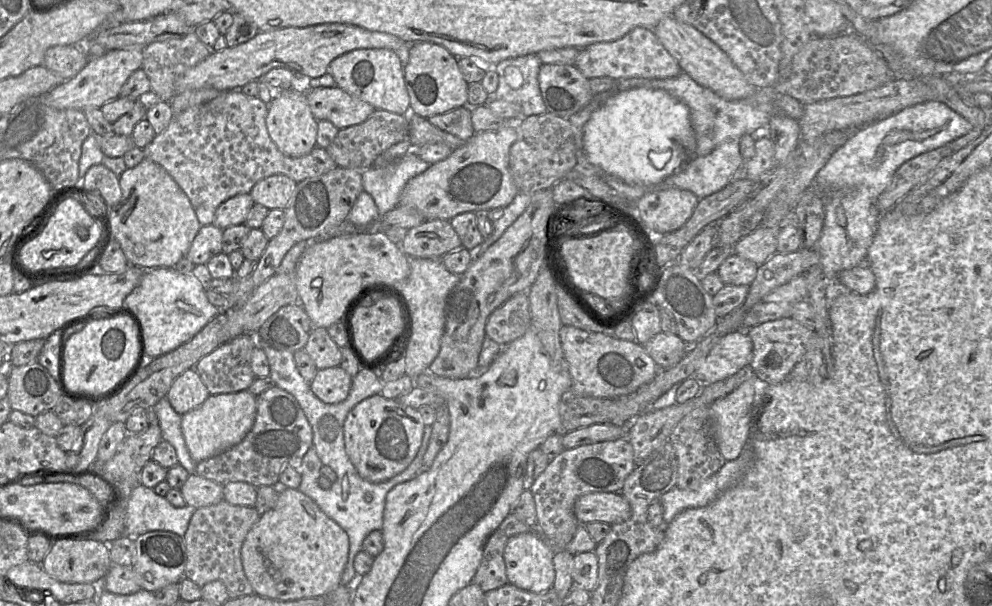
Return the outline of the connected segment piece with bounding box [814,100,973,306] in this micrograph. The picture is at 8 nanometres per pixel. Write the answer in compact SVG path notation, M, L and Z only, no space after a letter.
M929 100L859 128L832 153L814 179L824 204L824 224L814 249L818 252L819 265L826 277L828 306L836 297L851 291L840 283L838 273L866 265L868 249L880 217L877 201L897 169L919 154L963 136L972 127L967 119L946 104Z

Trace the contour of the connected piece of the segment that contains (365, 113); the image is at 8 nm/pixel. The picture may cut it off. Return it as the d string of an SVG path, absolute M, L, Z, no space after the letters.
M337 85L310 88L305 95L313 116L332 122L338 129L362 123L376 110Z

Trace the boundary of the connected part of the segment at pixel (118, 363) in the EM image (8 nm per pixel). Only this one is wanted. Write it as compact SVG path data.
M119 316L90 322L83 330L72 335L66 343L64 352L66 390L88 398L101 395L127 375L138 351L137 329L129 317Z

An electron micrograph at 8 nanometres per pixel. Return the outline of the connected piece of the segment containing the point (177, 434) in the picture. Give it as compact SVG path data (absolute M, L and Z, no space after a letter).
M166 396L159 400L153 409L158 418L162 439L175 448L178 464L183 466L189 474L196 474L197 463L192 459L182 433L182 415L172 408Z

